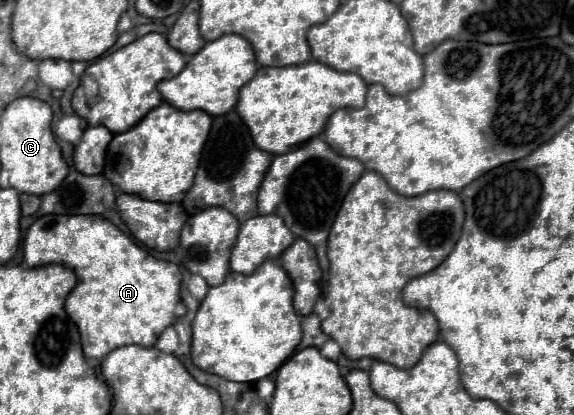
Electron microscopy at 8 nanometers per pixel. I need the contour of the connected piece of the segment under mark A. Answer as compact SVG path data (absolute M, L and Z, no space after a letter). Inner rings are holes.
M68 214L42 216L26 232L24 260L28 266L58 262L76 272L78 284L66 298L66 312L80 330L86 358L104 358L114 348L126 344L154 346L162 330L166 330L174 322L174 308L180 302L180 282L182 282L178 266L154 258L142 246L136 246L108 220L96 216L68 216Z

